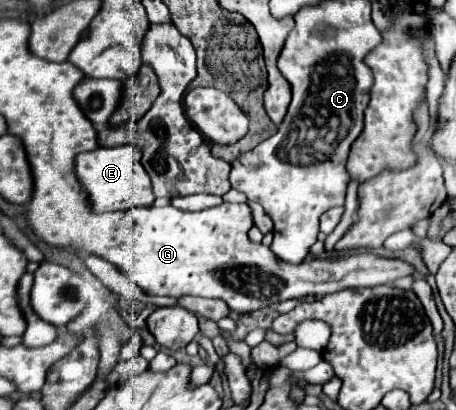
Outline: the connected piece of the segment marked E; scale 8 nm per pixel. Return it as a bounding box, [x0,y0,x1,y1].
[76,145,154,211]

